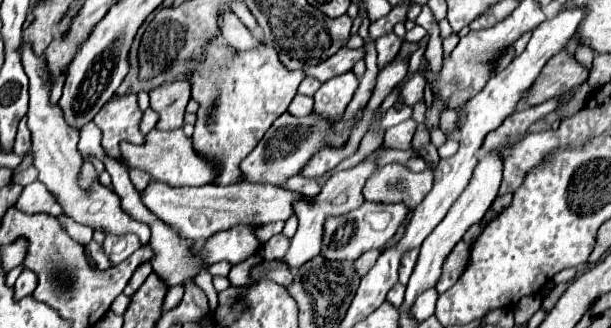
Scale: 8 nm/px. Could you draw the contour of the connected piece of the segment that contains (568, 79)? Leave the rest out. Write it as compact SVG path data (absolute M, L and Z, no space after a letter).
M563 49L559 55L551 57L543 71L539 73L539 77L535 79L533 87L529 89L525 101L529 107L539 105L547 99L559 97L565 91L581 85L587 79L589 71L585 67L581 67L573 55L569 55L567 49Z

